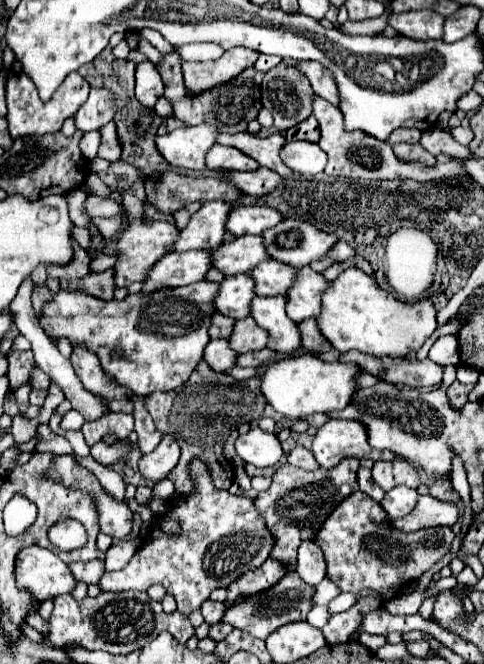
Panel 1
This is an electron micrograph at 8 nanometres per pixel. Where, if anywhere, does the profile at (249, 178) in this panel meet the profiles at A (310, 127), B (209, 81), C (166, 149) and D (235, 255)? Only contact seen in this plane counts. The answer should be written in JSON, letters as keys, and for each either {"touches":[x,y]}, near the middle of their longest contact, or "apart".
{"A":"apart","B":"apart","C":"apart","D":"apart"}

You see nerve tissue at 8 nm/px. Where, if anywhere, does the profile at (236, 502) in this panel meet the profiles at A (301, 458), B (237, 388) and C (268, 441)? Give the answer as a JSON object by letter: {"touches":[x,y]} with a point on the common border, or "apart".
{"A":"apart","B":{"touches":[191,480]},"C":"apart"}

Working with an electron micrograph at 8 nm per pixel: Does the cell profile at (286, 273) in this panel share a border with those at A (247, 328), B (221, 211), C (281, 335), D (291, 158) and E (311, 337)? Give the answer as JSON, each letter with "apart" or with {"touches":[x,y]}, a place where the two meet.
{"A":"apart","B":"apart","C":{"touches":[271,295]},"D":"apart","E":"apart"}

